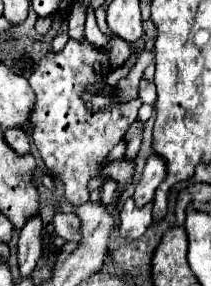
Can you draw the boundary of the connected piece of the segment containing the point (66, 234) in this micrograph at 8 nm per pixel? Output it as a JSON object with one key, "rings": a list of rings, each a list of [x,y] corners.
{"rings":[[[56,213],[54,233],[64,241],[80,241],[80,219],[74,213]]]}

